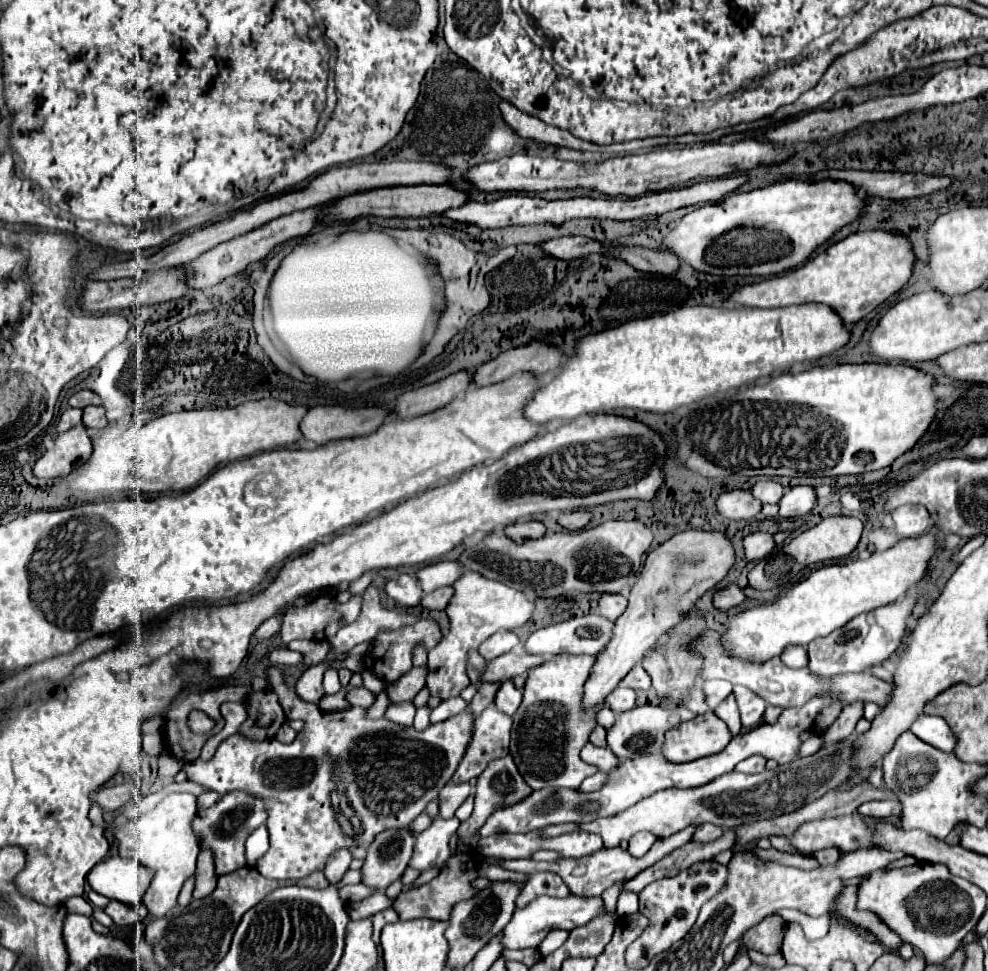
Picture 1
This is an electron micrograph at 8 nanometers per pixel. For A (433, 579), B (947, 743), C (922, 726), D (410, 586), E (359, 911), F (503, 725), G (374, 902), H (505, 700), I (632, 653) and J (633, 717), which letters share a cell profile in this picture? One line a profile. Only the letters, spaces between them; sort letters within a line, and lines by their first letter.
A
B C
D
E G
F
H
I
J

